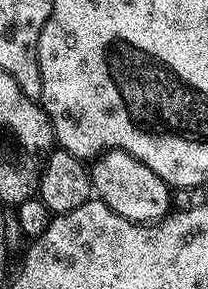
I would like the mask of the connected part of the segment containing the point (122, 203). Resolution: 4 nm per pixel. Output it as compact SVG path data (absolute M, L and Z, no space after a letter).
M107 152L90 165L91 187L94 195L103 201L109 210L129 218L129 222L154 224L168 215L173 208L172 189L149 166L124 152Z

